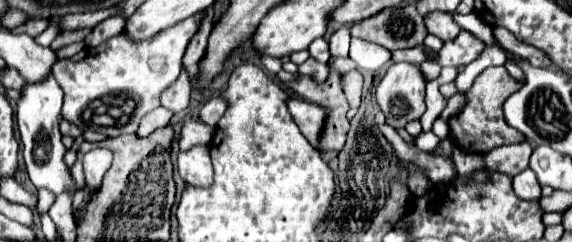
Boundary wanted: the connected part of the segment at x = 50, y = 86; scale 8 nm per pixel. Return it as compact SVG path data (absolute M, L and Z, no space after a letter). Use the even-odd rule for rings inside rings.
M47 78L47 82L25 86L21 92L21 100L17 104L17 122L23 142L23 156L27 176L35 188L47 188L55 196L63 192L75 192L75 182L71 176L71 168L63 162L67 148L61 142L59 120L61 120L61 104L63 104L63 90L55 82L55 78Z

